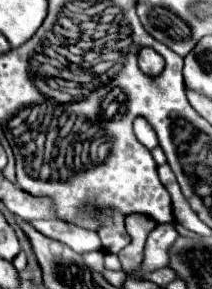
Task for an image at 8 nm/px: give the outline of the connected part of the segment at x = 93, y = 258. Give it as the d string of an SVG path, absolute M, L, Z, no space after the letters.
M102 249L82 253L82 261L84 261L90 269L94 269L94 271L98 271L98 273L104 271L104 257L106 257L106 253L104 253Z

